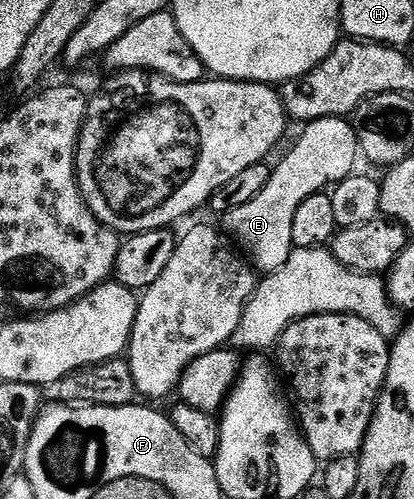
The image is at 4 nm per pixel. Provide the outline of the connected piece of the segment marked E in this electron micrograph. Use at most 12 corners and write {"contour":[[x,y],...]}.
{"contour":[[349,119],[309,121],[264,190],[221,217],[262,274],[294,251],[300,202],[355,175]]}

